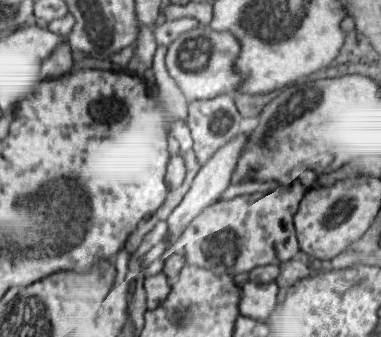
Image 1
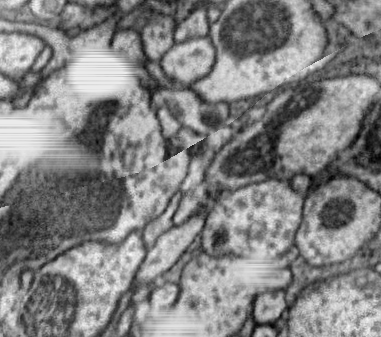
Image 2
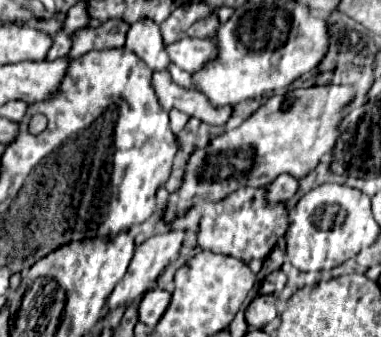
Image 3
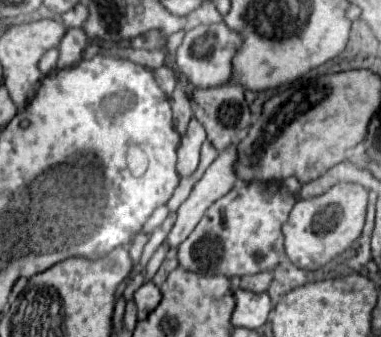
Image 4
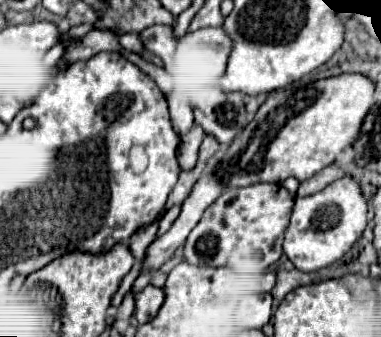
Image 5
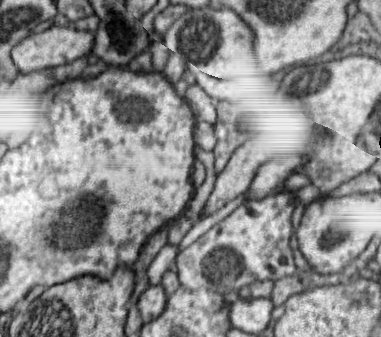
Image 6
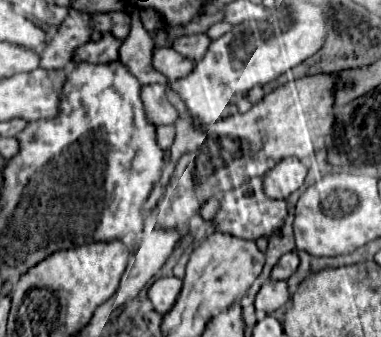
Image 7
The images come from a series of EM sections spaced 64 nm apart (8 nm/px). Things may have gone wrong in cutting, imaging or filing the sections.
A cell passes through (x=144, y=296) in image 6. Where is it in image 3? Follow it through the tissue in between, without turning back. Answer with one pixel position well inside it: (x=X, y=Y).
(x=153, y=306)

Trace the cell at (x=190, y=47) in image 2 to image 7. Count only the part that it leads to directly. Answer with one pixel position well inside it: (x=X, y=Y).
(x=167, y=61)

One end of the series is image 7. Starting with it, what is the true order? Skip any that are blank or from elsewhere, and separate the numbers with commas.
7, 3, 2, 5, 4, 1, 6

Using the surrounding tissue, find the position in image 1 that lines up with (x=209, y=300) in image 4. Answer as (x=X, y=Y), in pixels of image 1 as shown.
(x=221, y=292)

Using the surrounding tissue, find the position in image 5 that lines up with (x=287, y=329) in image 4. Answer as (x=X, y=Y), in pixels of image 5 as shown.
(x=287, y=329)

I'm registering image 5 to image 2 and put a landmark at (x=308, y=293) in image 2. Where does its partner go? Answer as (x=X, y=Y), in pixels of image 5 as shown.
(x=296, y=298)

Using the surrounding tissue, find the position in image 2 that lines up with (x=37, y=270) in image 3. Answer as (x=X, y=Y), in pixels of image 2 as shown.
(x=49, y=265)

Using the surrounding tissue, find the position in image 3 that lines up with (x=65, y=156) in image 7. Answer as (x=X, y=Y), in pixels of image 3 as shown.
(x=72, y=142)

